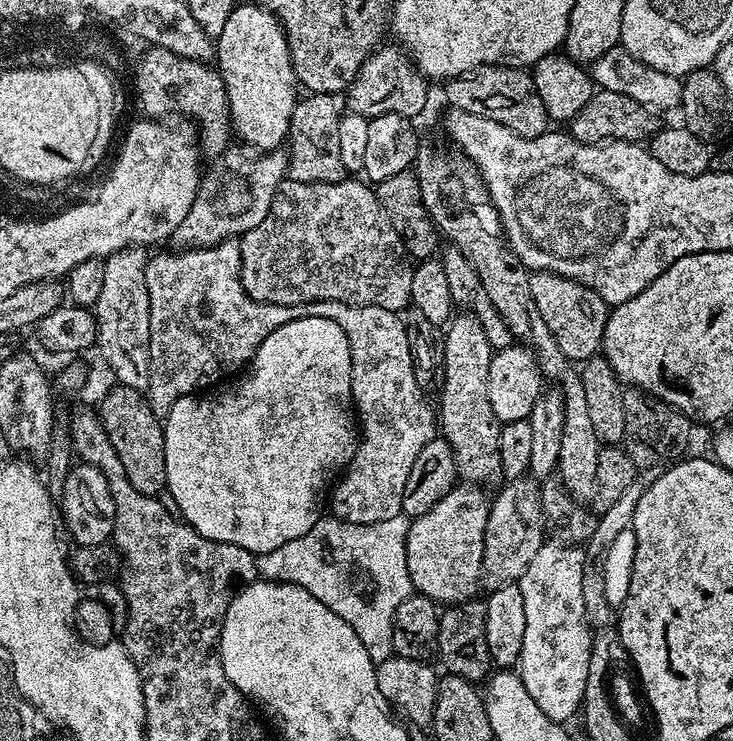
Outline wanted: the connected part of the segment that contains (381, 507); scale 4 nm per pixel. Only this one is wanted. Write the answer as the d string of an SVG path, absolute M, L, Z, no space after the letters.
M235 239L211 244L209 248L172 252L153 255L145 268L150 298L149 384L146 399L152 406L152 412L163 418L168 415L174 402L178 402L178 398L199 394L227 381L231 372L239 373L251 361L258 346L262 346L262 342L266 342L266 338L270 338L278 326L286 326L286 322L294 322L298 318L330 318L342 326L350 346L352 403L358 417L356 453L331 489L331 515L348 524L373 524L401 515L404 511L402 494L406 490L406 478L410 478L410 470L422 446L426 446L426 442L434 439L438 432L433 405L431 408L424 401L424 392L416 381L418 369L403 319L397 313L382 310L378 306L333 300L315 300L309 304L258 302L246 294L240 281L240 246Z

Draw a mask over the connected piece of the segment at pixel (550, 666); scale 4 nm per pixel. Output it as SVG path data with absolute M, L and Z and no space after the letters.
M545 542L530 561L530 566L518 581L522 590L522 606L526 606L526 635L522 638L522 654L518 665L520 681L526 686L538 710L554 722L564 724L581 711L584 691L590 682L587 671L590 665L593 629L586 618L586 602L582 600L582 566L584 548L574 544Z

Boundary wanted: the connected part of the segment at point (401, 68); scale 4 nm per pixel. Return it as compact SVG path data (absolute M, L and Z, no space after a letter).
M395 43L386 44L377 47L376 51L358 70L352 85L346 89L347 111L369 118L382 114L398 114L416 118L416 115L428 104L429 81L421 74L416 66L416 61L403 47L397 46Z

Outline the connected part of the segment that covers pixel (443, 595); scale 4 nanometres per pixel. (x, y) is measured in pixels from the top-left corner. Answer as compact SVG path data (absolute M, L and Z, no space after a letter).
M453 486L444 495L442 502L434 510L415 517L409 523L406 536L406 564L410 566L410 582L419 595L430 598L438 606L461 604L473 599L481 590L483 574L483 538L486 536L489 497L484 497L485 489L480 486Z

